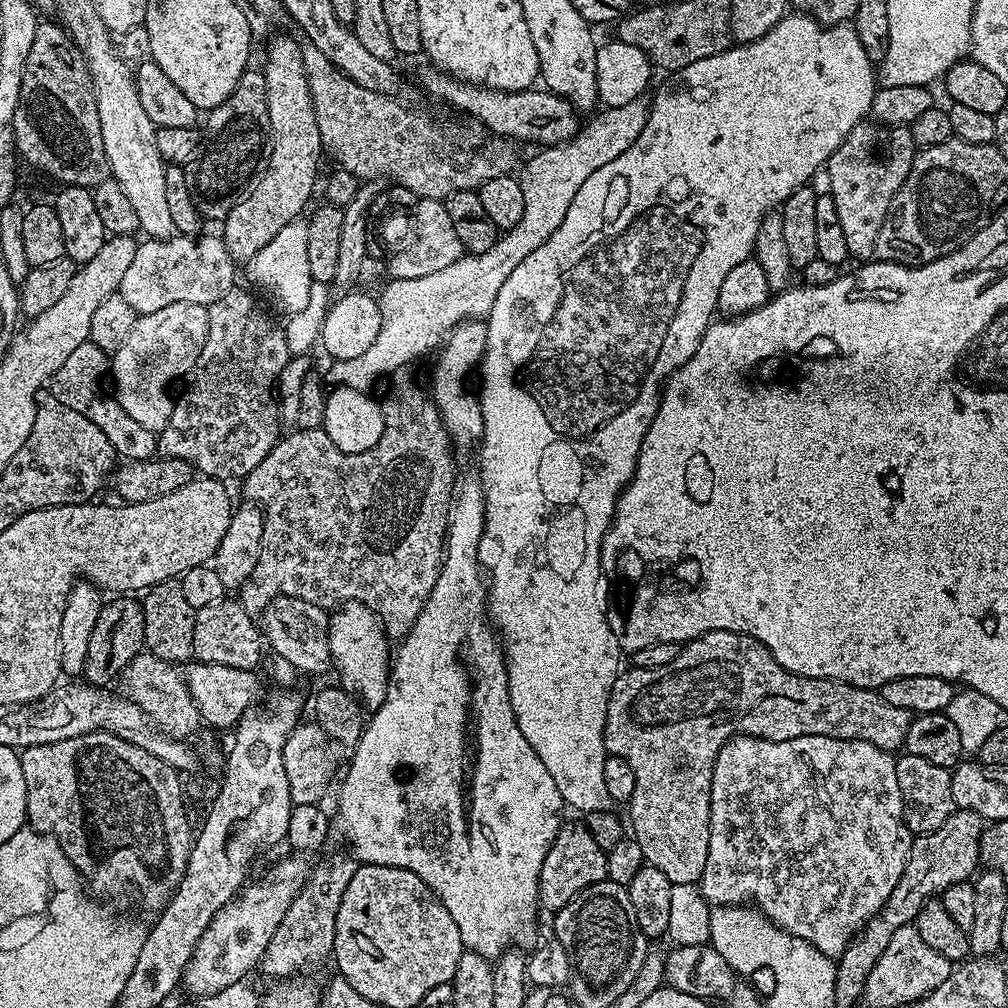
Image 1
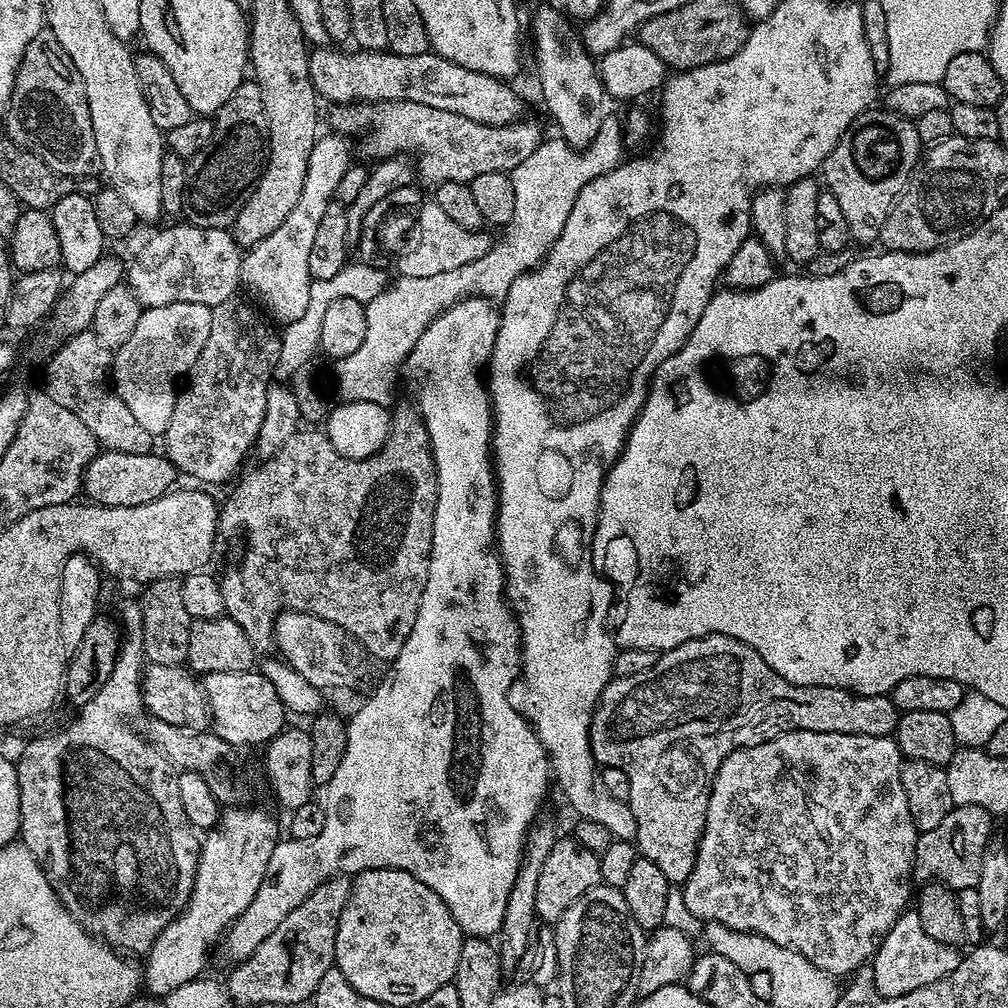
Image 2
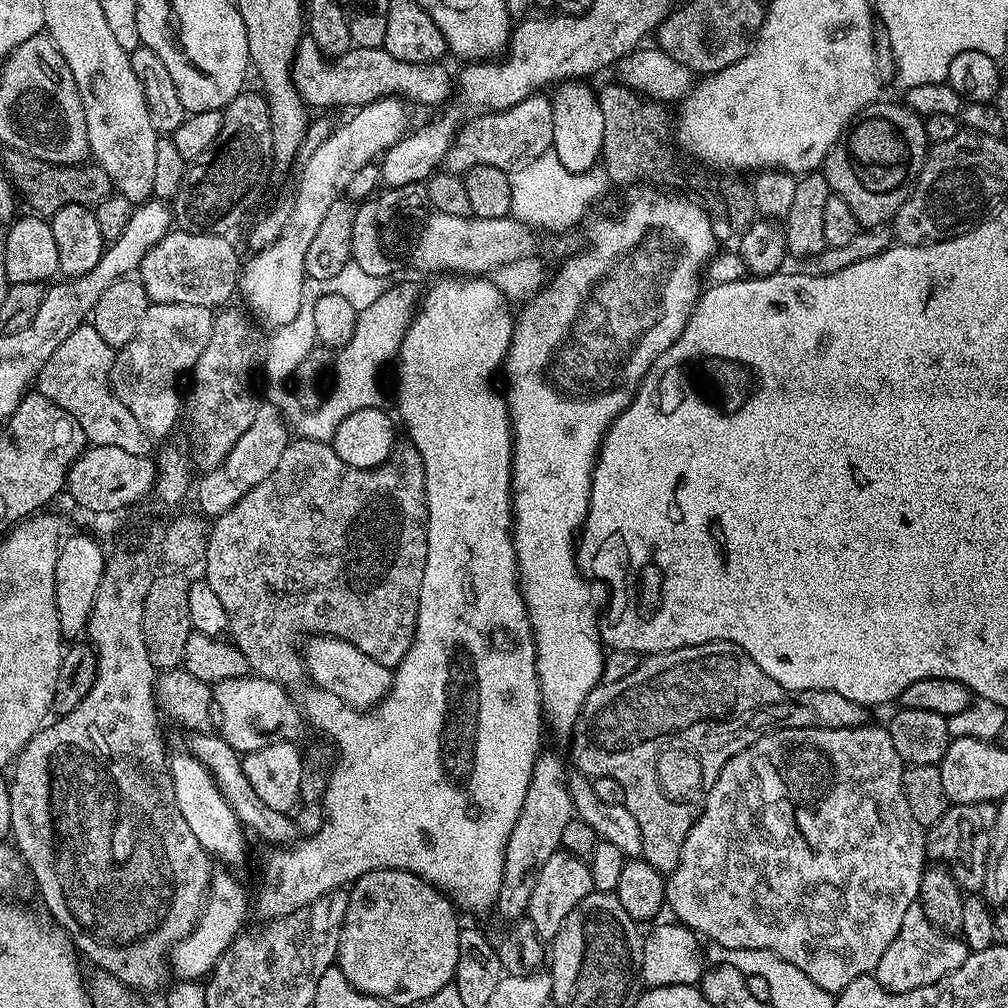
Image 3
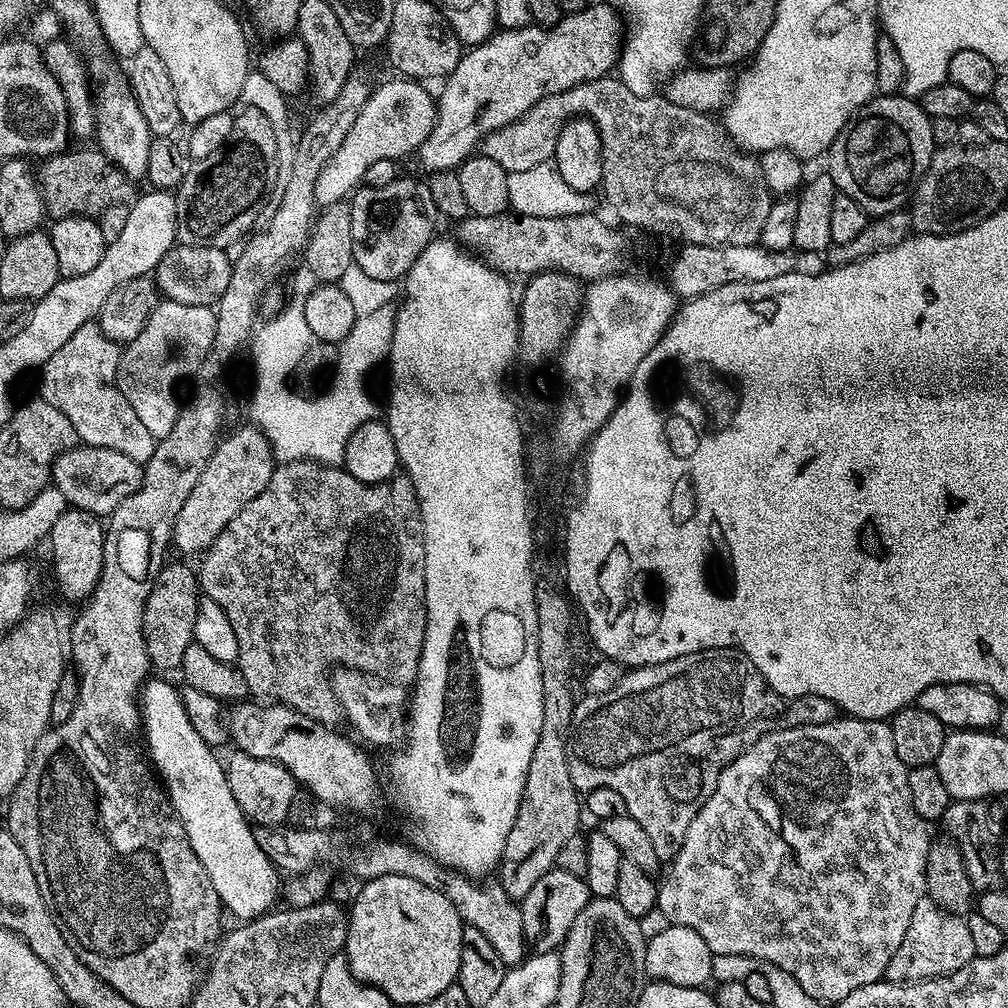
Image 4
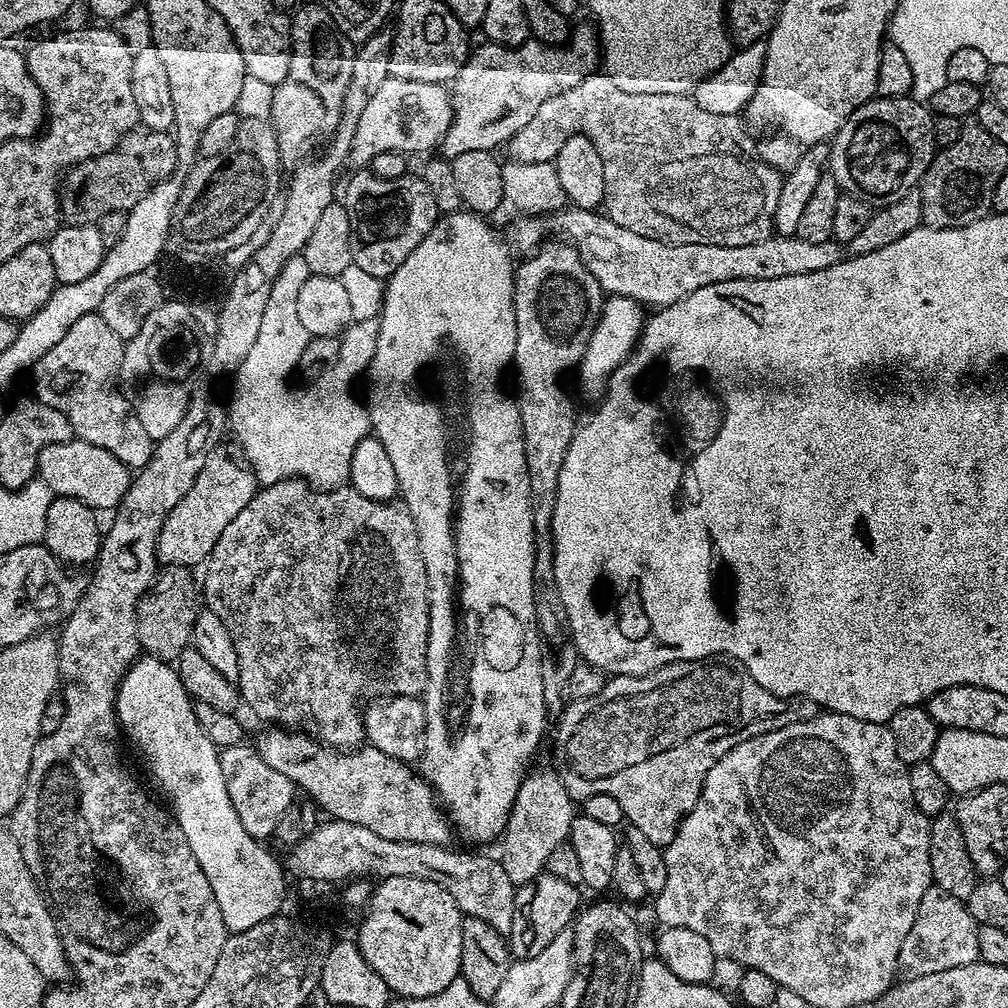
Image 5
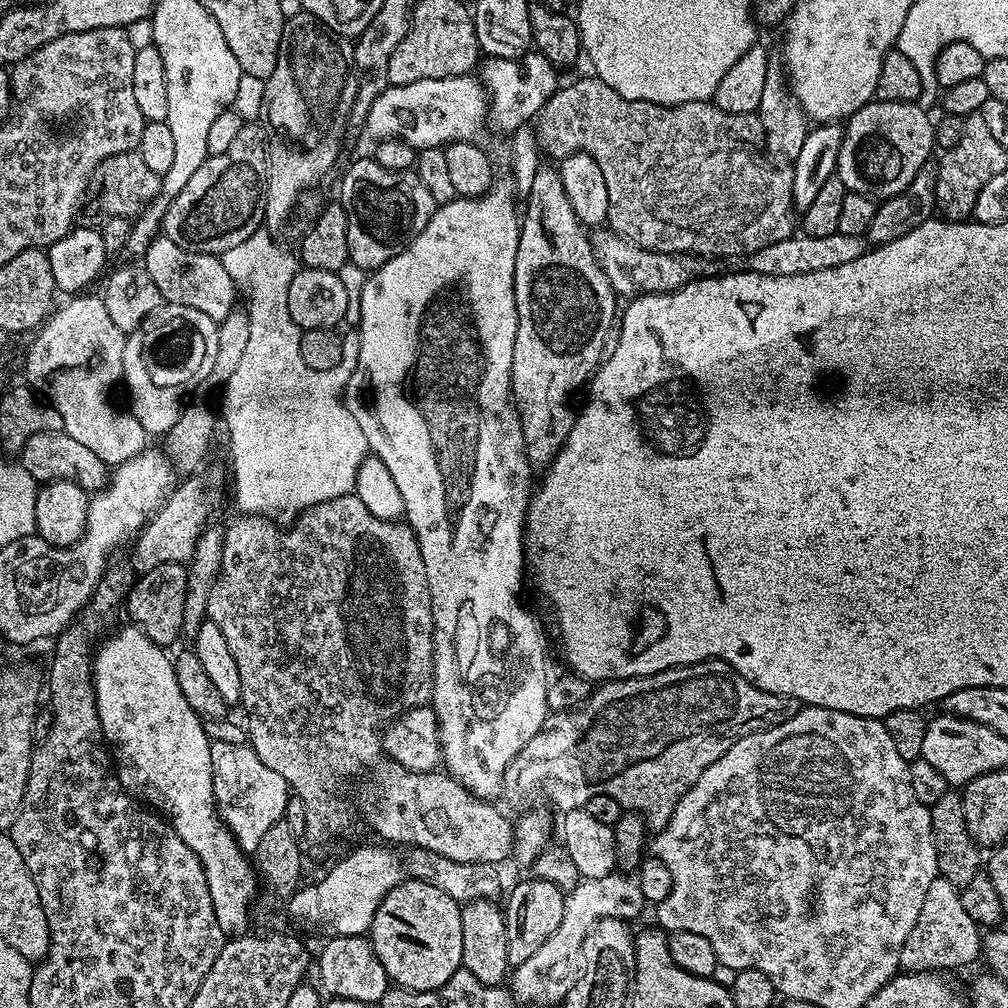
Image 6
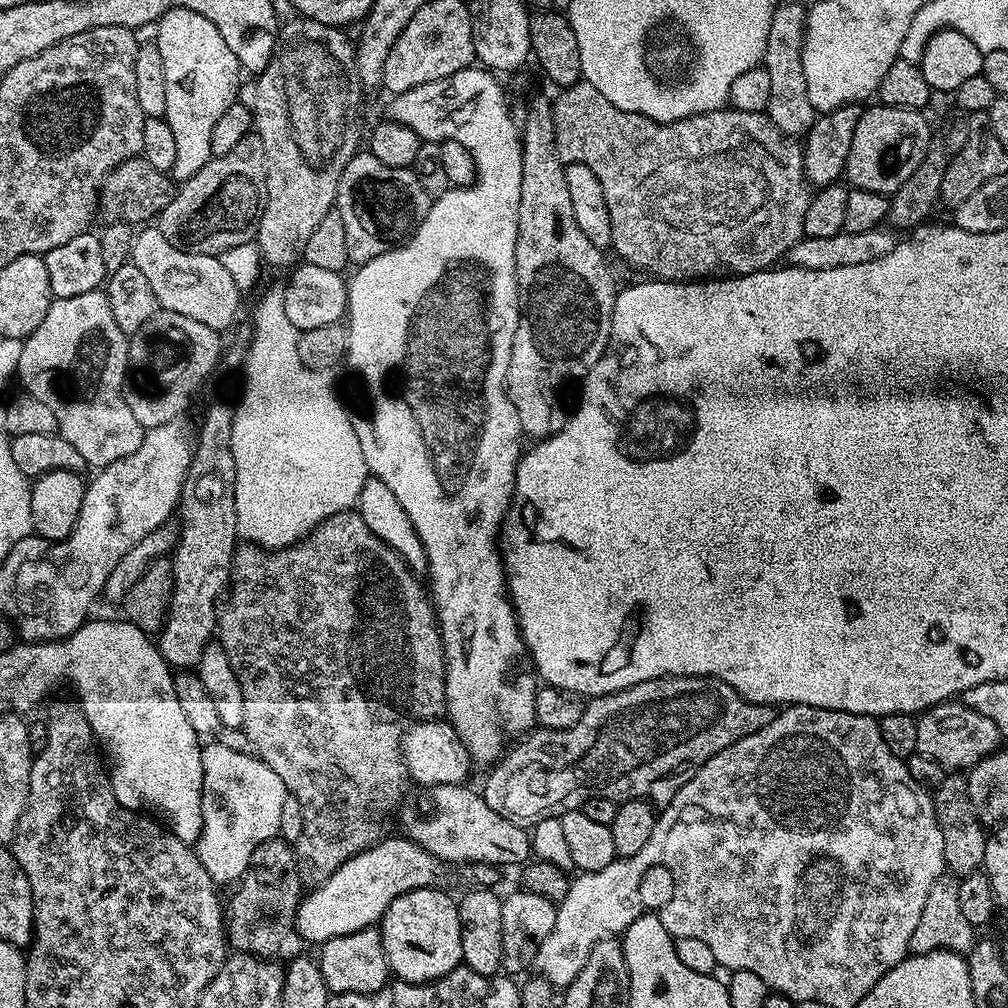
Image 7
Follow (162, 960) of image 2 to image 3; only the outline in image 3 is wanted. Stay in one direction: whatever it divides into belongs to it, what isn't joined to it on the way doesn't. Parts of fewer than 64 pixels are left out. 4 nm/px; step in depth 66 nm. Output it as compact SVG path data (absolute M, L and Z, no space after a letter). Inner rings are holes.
M217 871L212 877L212 882L208 890L208 898L204 902L204 909L200 912L198 922L194 930L186 938L182 938L172 948L170 953L170 972L177 981L203 981L205 977L215 968L217 962L222 958L222 954L228 947L236 941L236 937L241 935L244 919L250 916L250 896L244 893L244 888L228 872Z

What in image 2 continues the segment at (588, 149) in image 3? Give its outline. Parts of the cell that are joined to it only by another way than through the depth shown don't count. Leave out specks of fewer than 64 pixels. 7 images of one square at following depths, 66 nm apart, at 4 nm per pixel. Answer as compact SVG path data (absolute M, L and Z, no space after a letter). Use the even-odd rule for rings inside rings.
M559 7L556 8L540 8L532 20L532 32L536 35L536 68L540 71L540 92L560 131L557 133L573 148L583 150L598 134L606 115L604 107L610 104L610 97L604 88L604 81L598 75L597 61L579 39L571 40L568 37L569 21L565 13Z

